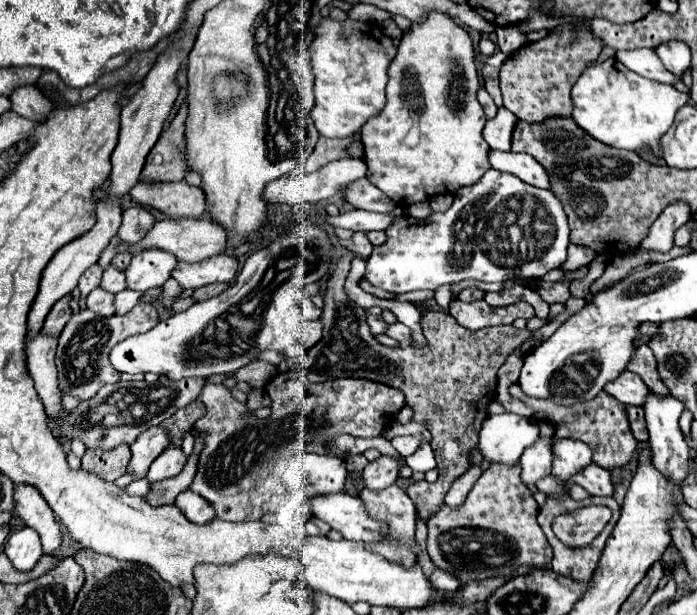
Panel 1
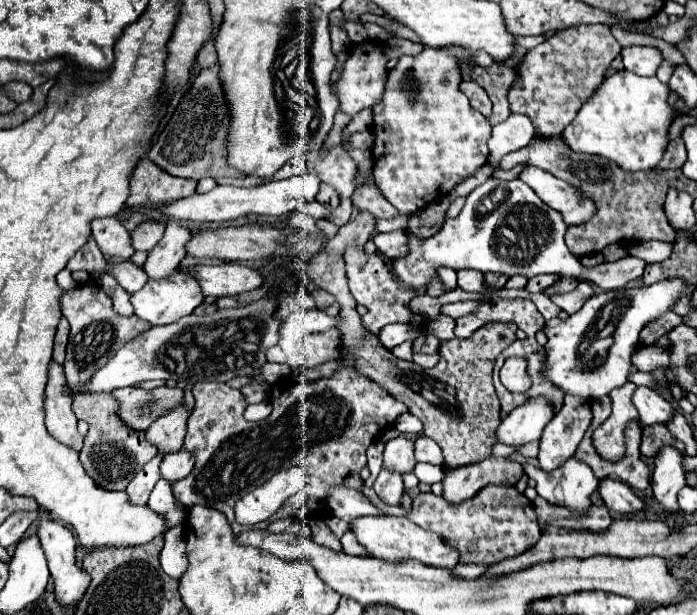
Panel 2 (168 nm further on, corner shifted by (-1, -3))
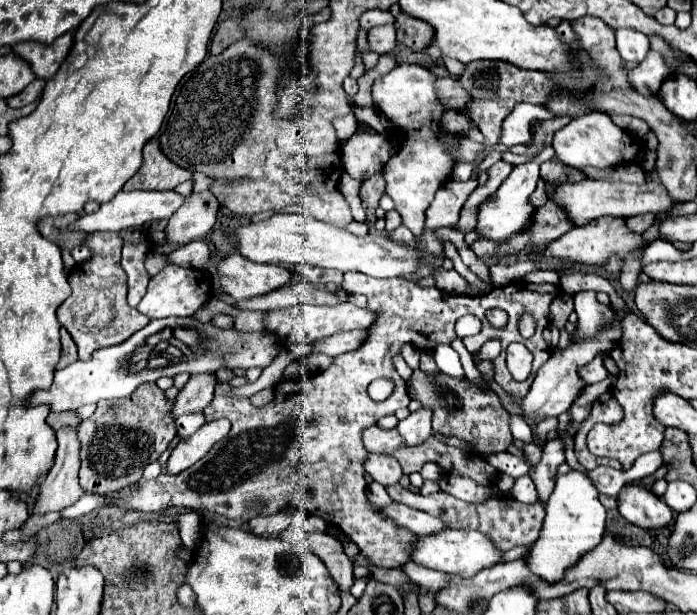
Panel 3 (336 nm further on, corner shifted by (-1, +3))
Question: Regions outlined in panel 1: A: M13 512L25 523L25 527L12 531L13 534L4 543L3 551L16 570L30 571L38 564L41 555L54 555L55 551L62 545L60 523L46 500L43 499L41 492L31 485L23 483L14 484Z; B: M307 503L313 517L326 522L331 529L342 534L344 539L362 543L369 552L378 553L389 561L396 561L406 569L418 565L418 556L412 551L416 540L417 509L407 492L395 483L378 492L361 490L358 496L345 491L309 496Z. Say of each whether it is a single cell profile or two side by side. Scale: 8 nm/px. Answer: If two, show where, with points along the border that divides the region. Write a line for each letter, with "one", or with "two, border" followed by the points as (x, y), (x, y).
A: two, border (25, 525), (32, 527), (37, 532), (44, 554)
B: two, border (359, 494), (367, 513), (383, 522), (388, 529), (384, 537), (373, 542), (362, 543)

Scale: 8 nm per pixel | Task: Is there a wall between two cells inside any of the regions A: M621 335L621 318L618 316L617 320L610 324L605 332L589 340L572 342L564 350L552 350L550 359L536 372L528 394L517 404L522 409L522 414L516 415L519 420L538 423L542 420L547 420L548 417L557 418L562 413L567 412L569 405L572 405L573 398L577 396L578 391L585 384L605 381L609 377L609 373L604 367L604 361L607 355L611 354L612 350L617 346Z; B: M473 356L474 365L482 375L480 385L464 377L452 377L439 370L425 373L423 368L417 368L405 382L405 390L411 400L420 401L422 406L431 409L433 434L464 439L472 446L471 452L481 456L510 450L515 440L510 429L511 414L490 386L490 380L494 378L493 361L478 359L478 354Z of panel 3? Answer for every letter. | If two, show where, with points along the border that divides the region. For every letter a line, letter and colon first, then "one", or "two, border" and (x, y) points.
A: two, border (607, 354), (597, 353), (576, 371), (579, 378), (585, 383)
B: one

